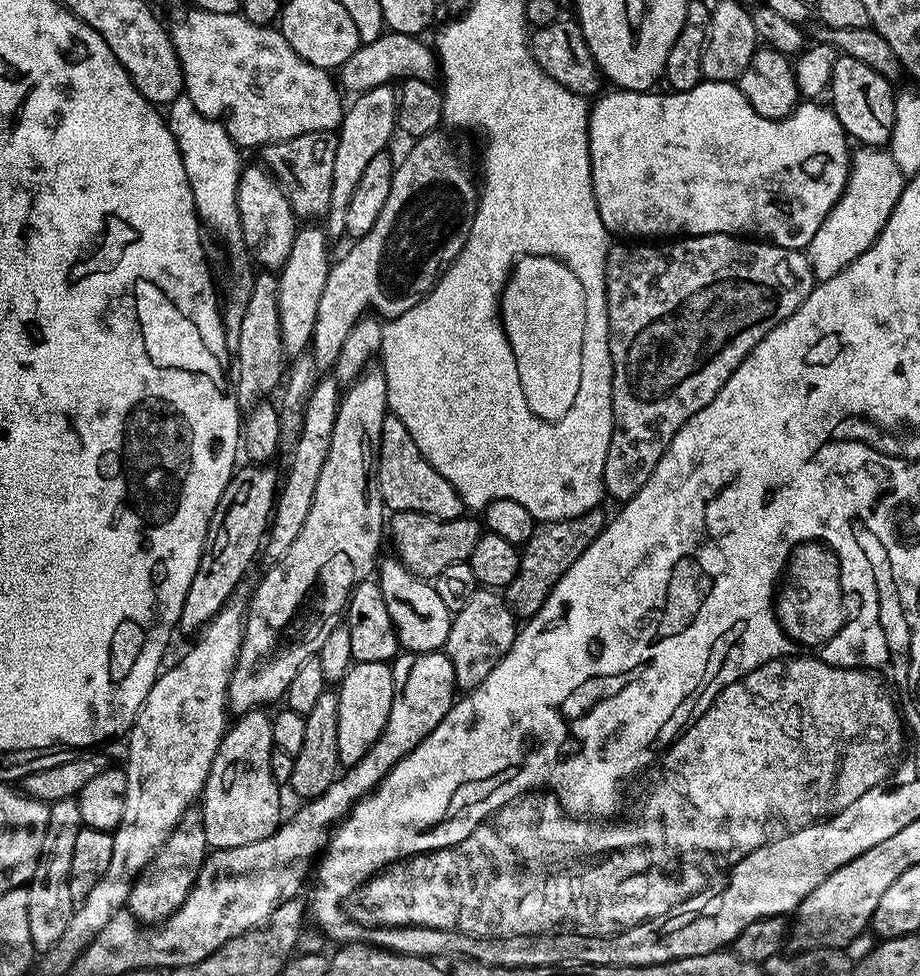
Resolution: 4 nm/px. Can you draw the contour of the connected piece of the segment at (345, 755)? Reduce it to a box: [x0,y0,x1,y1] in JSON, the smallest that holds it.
[338,662,394,765]

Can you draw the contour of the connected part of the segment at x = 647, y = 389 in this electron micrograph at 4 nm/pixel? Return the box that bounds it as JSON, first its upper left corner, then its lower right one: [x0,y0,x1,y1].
[604,232,814,502]

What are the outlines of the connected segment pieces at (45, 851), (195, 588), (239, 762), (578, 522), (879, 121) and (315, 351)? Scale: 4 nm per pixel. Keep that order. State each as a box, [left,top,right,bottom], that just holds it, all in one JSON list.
[[28,798,84,954],[179,466,278,633],[199,710,282,849],[502,507,606,616],[830,54,896,146],[310,130,478,369]]

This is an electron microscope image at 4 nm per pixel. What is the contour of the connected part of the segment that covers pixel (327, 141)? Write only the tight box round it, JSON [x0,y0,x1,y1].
[263,132,338,222]

